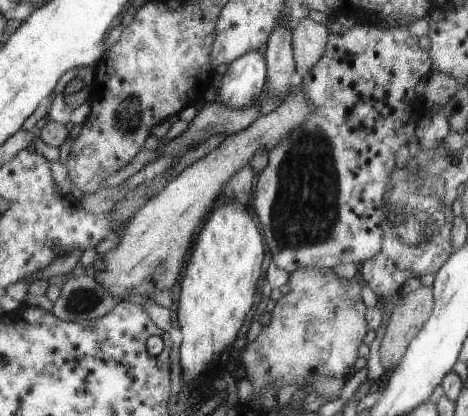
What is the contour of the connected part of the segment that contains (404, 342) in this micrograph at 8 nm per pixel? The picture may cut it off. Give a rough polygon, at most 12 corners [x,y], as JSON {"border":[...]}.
{"border":[[421,286],[399,301],[380,344],[386,371],[400,366],[427,324],[435,295]]}

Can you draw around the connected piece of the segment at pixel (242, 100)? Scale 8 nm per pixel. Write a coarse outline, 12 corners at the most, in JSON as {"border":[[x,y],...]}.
{"border":[[252,50],[228,66],[218,96],[226,108],[248,108],[267,84],[268,65]]}

